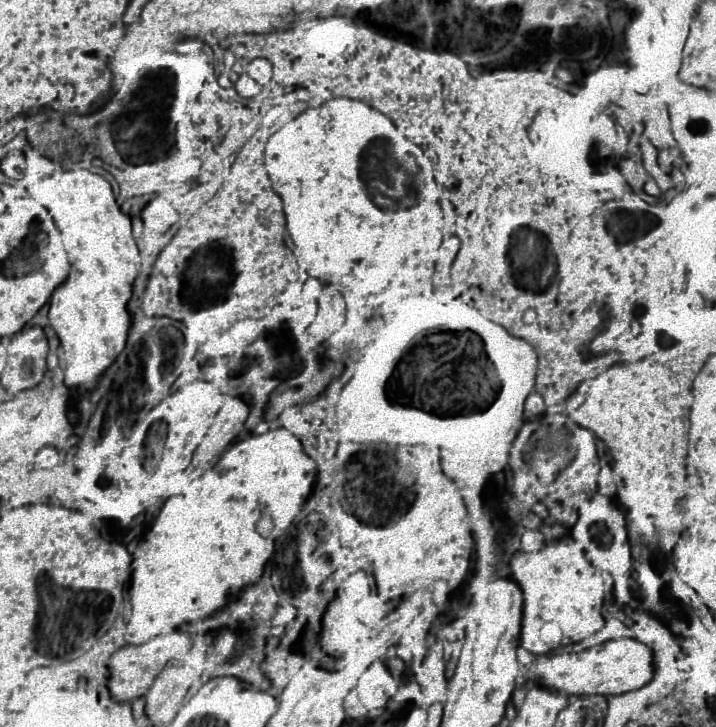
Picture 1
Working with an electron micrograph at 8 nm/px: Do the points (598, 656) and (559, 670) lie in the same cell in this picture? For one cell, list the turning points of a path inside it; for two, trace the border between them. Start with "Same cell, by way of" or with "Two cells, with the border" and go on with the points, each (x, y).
Same cell, by way of (579, 666)

